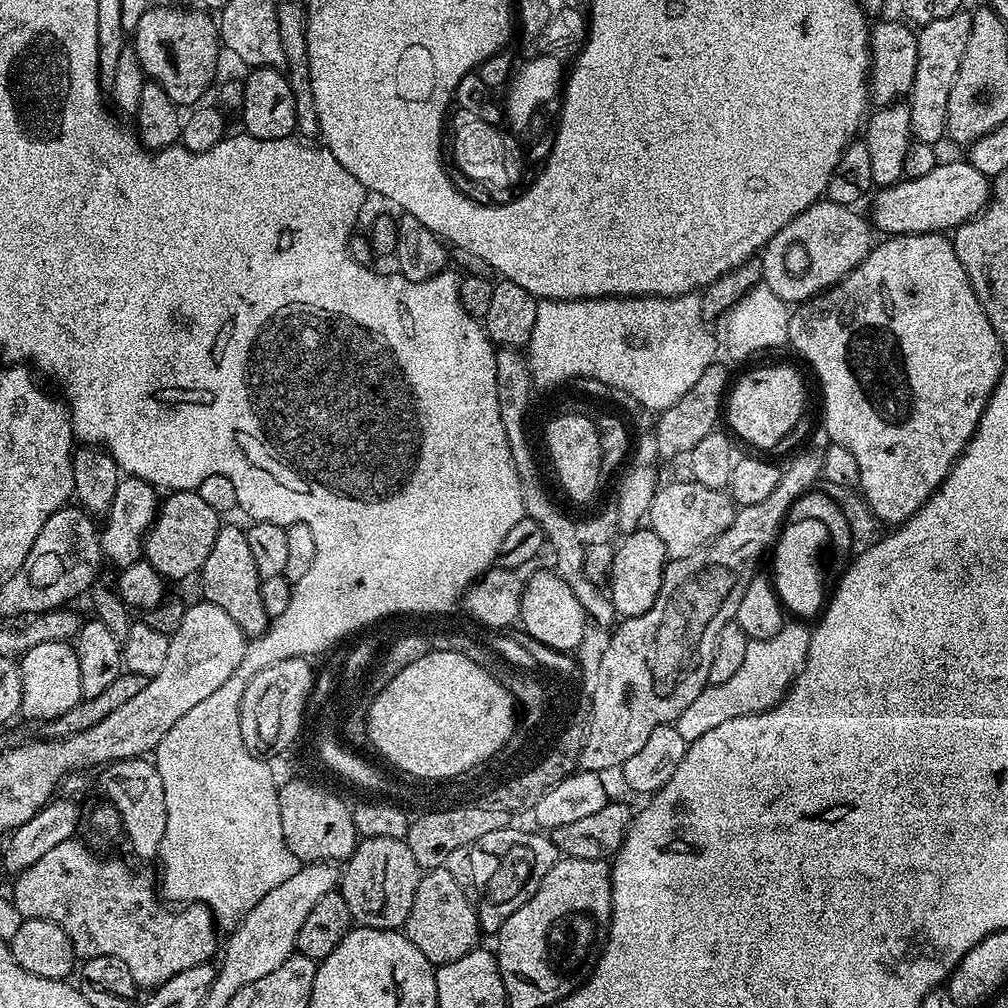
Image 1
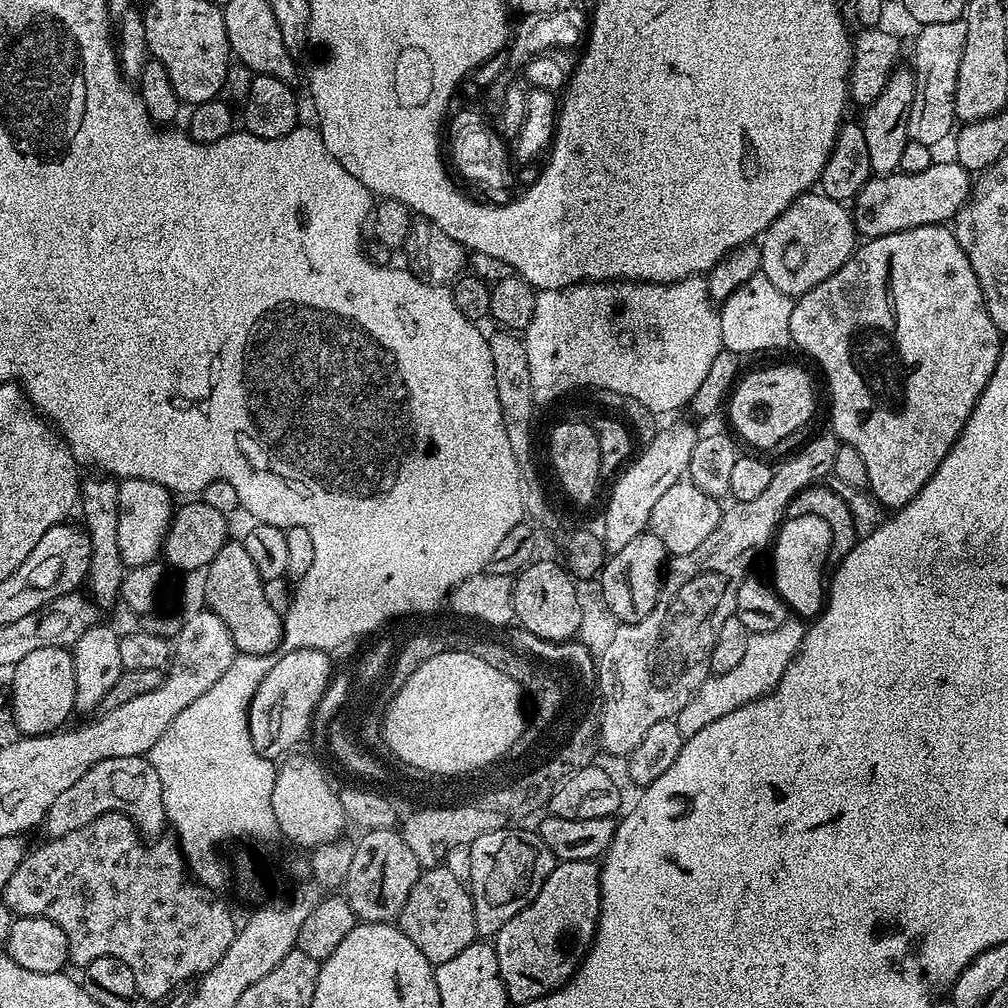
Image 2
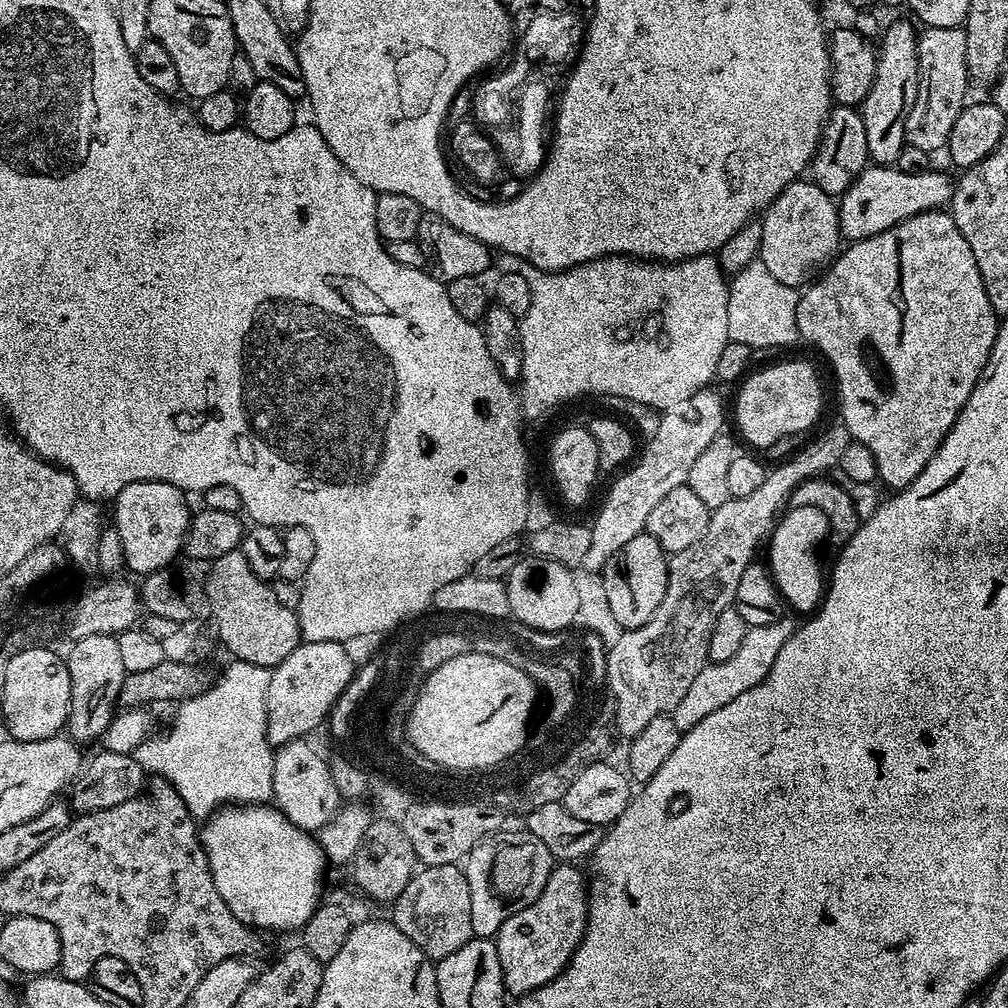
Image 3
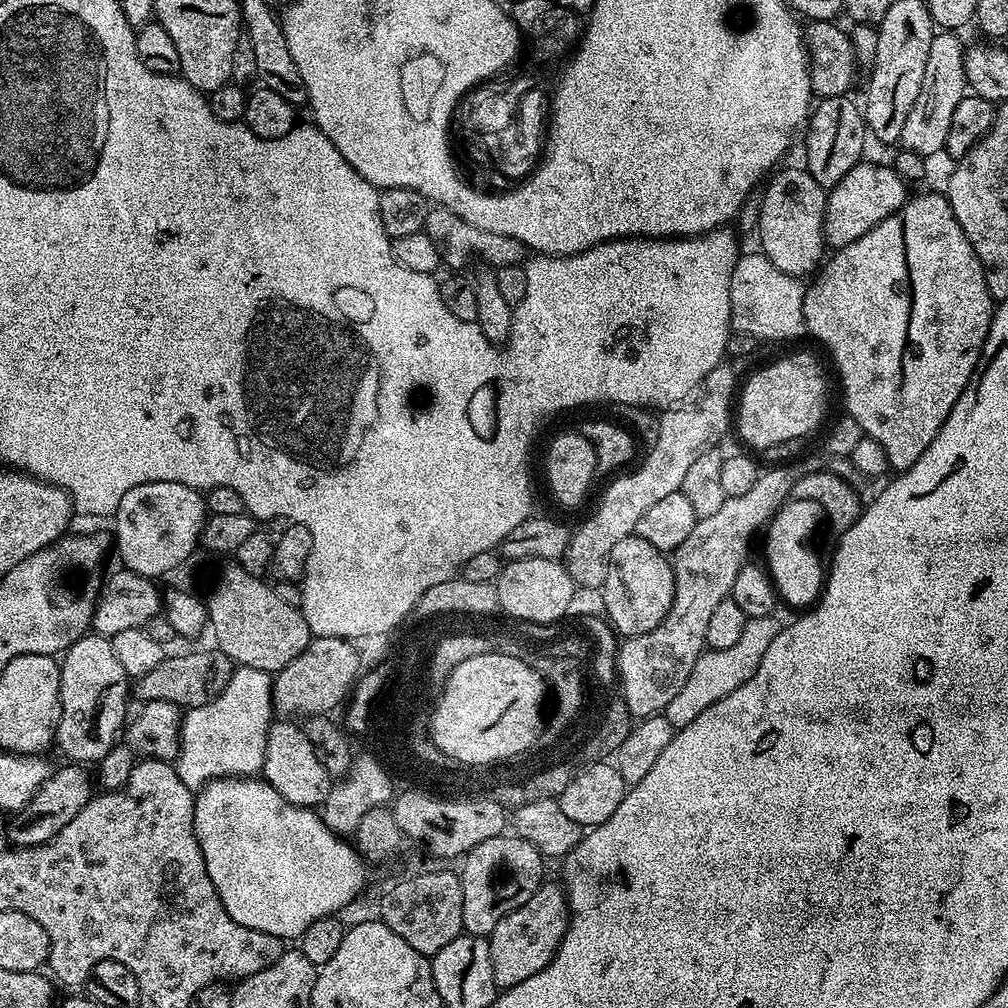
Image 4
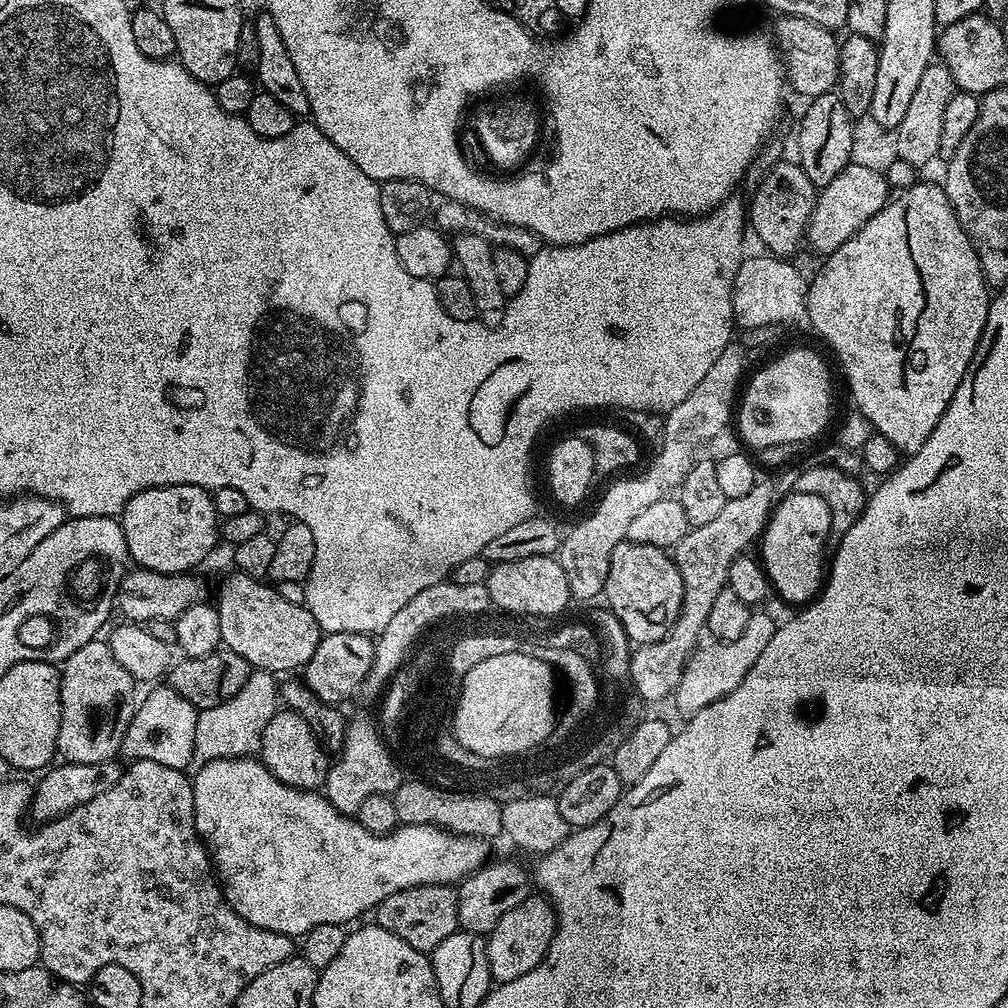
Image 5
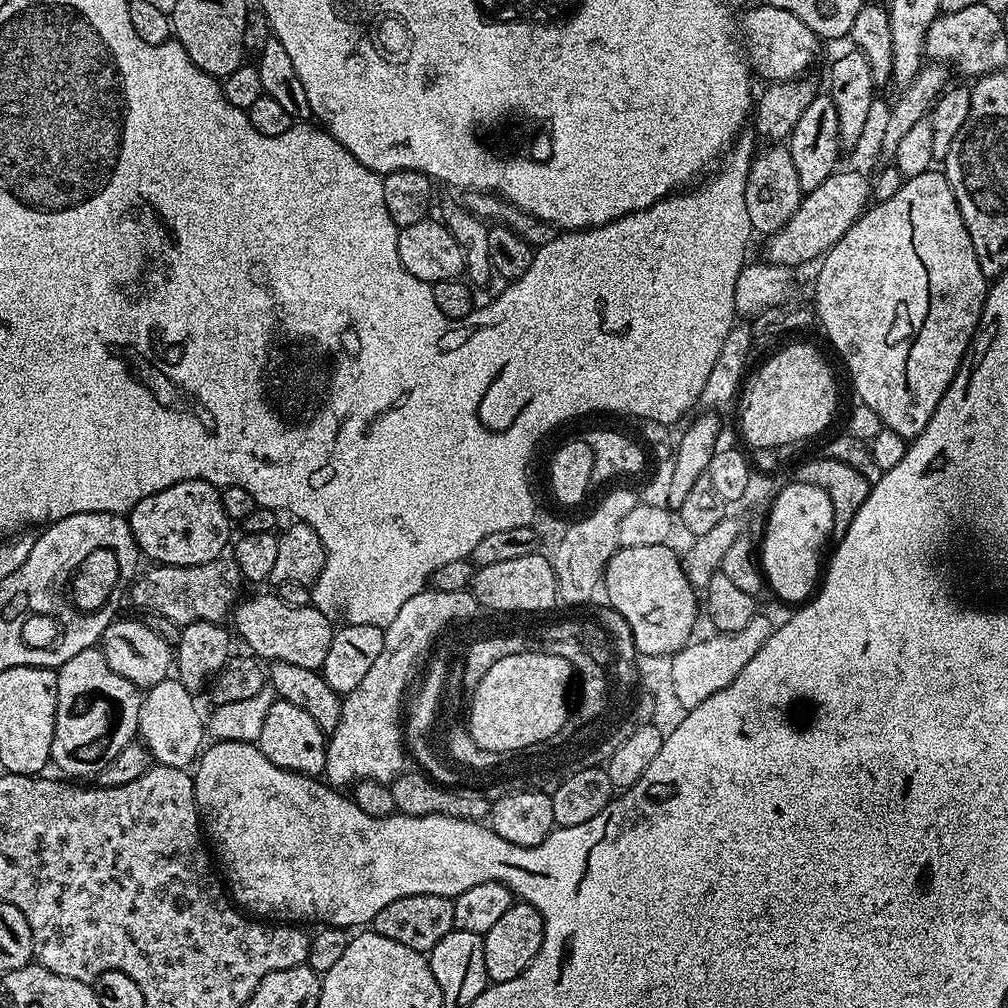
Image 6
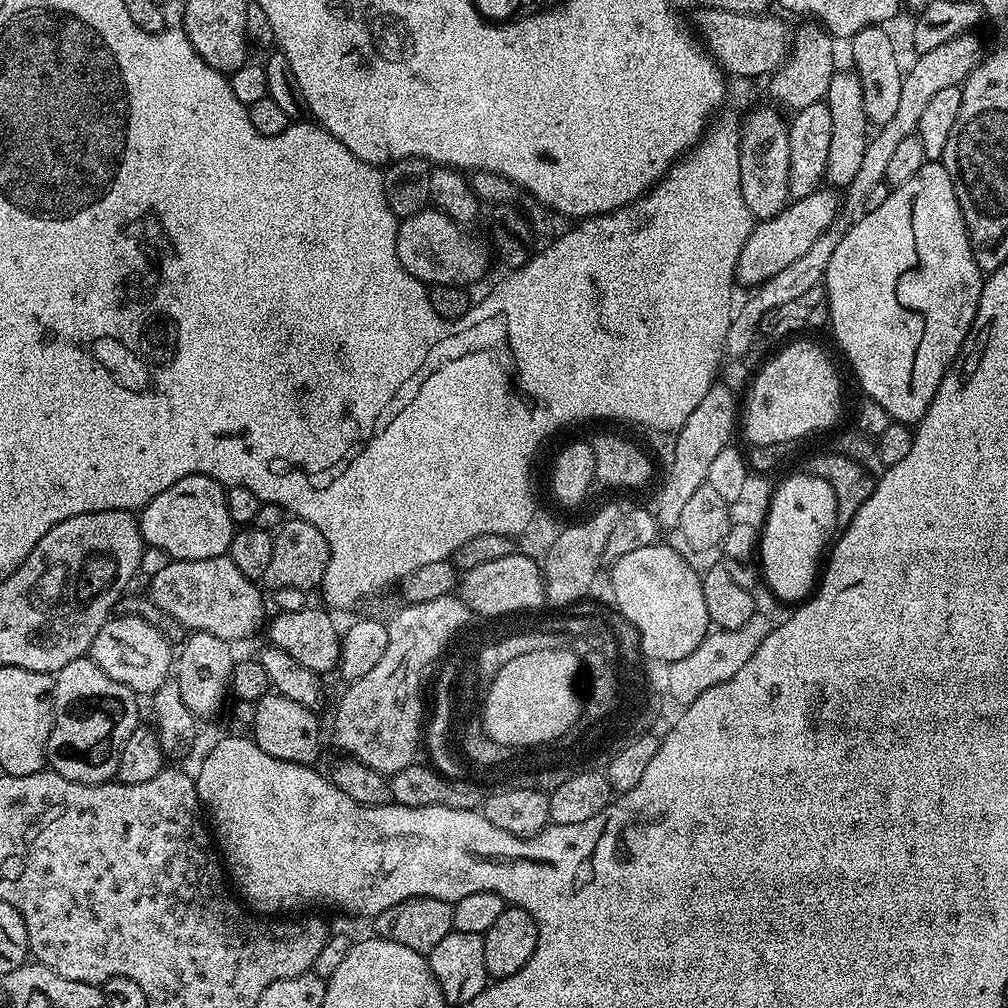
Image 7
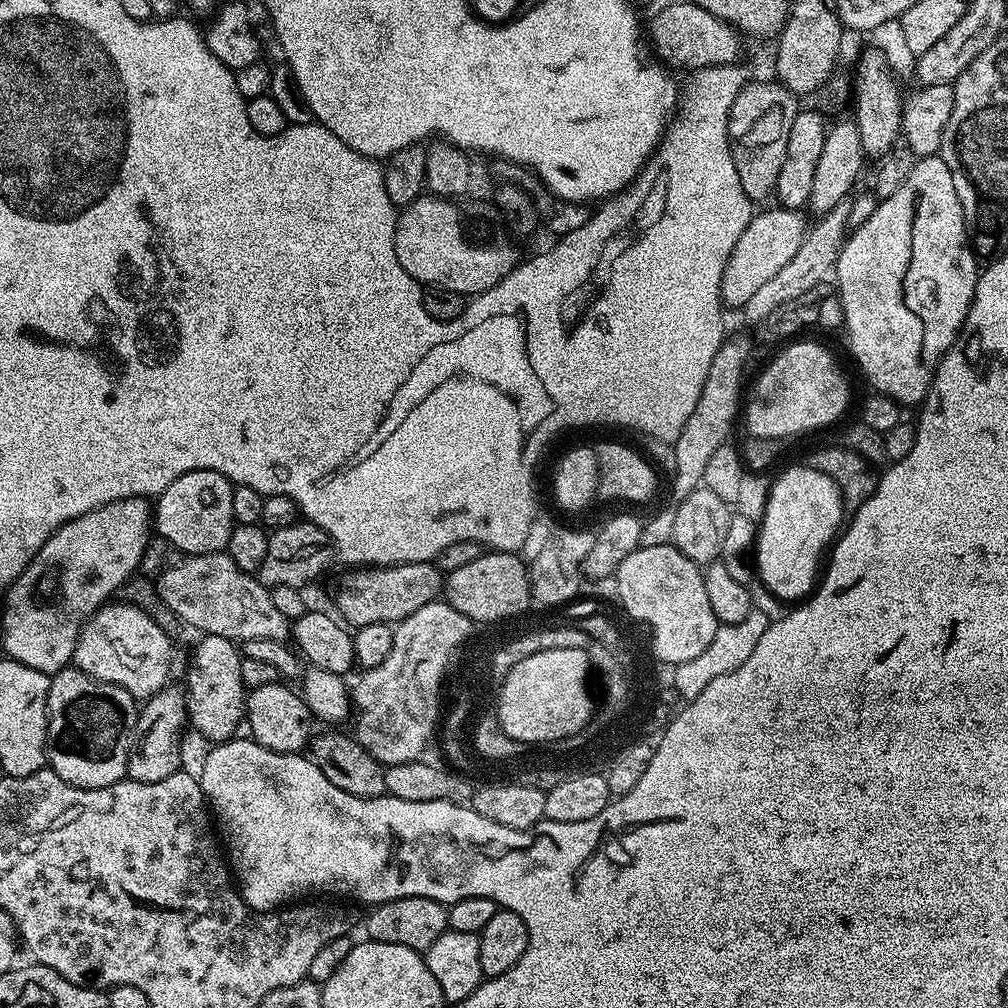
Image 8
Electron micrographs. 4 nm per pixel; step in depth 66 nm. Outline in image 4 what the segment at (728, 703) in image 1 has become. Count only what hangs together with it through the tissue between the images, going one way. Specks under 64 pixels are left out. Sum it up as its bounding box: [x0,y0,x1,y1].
[663,615,782,729]

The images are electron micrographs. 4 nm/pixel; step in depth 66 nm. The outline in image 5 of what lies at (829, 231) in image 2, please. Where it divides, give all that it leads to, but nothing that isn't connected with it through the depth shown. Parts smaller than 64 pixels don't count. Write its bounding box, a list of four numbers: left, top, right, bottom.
[746,162,817,258]

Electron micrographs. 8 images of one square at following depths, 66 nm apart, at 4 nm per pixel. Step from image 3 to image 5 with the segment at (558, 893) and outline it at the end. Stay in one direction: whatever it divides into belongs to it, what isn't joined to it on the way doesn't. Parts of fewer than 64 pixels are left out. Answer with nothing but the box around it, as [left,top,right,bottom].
[487,894,556,984]

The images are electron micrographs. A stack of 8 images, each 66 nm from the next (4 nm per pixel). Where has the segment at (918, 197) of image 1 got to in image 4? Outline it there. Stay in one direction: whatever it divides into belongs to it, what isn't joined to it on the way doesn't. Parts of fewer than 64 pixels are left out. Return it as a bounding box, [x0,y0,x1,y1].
[824,162,910,250]

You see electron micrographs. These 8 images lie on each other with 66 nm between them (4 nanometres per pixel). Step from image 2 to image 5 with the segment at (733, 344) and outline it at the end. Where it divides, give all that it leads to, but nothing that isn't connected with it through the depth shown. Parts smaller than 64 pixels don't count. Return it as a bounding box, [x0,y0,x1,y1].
[732,254,809,329]

